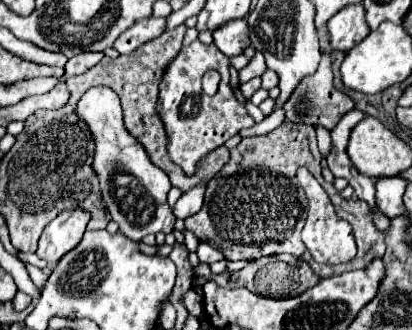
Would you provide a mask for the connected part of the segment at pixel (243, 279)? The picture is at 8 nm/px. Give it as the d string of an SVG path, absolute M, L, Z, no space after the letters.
M279 254L279 256L263 256L253 260L249 266L245 266L243 270L237 272L223 272L223 274L213 274L211 268L201 262L193 268L193 276L197 278L205 278L205 280L213 280L223 288L247 288L253 294L259 296L267 296L267 298L293 298L303 294L305 290L309 290L311 286L315 286L319 282L319 276L309 268L307 262L287 256L287 254Z

